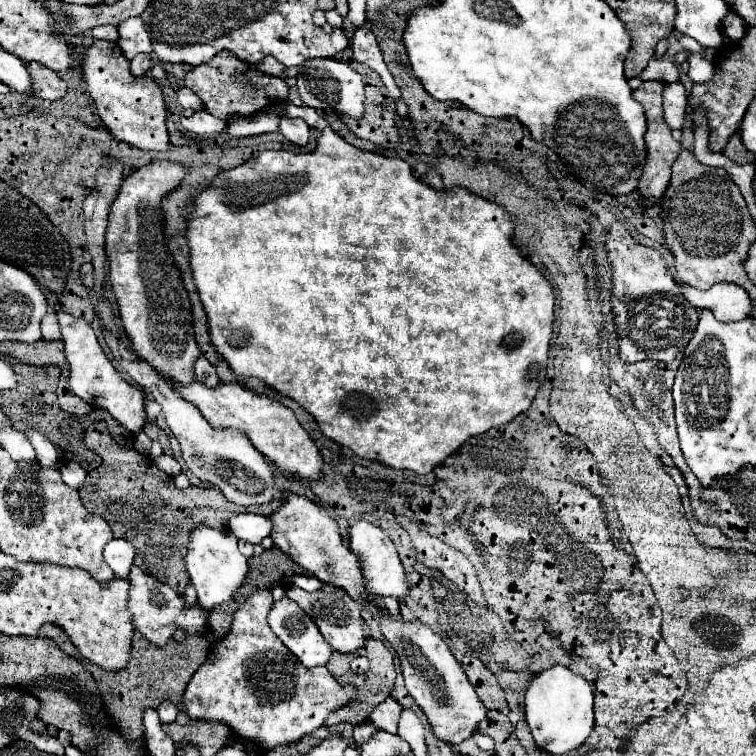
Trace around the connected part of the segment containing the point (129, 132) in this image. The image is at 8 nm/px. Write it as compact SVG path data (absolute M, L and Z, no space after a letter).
M97 40L85 54L81 70L89 82L89 94L97 106L97 112L109 132L135 148L141 150L165 150L169 148L167 132L167 110L163 104L161 88L147 76L131 76L129 62L123 58L117 42Z

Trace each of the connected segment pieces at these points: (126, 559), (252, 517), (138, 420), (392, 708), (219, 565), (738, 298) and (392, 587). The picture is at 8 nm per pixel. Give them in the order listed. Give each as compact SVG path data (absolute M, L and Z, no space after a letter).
M113 538L111 542L105 544L105 550L103 550L103 560L115 572L117 578L129 576L133 556L135 556L135 548L123 538Z
M235 514L227 524L239 540L245 540L249 544L259 544L273 530L271 520L259 514Z
M57 312L59 326L63 332L65 358L69 362L69 388L83 398L93 408L107 410L119 424L123 424L129 432L141 432L145 426L145 392L139 386L131 386L111 364L111 360L103 354L97 336L89 322L77 320L71 314Z
M387 698L369 714L369 720L373 724L377 724L379 728L383 728L385 732L397 732L397 722L399 722L401 710L403 708L399 702L395 702L393 698Z
M199 526L189 534L185 562L187 562L187 572L191 576L191 582L197 588L199 604L205 610L211 610L213 606L231 600L233 592L243 584L249 570L247 558L237 548L237 538L229 530L215 530L209 526Z
M681 284L685 298L695 308L707 308L715 314L719 322L743 320L751 314L749 294L737 284L715 284L709 290L697 290L689 284Z
M359 520L349 530L349 546L361 558L361 568L363 568L363 574L367 580L367 588L377 596L393 596L397 602L403 602L409 586L407 586L407 578L405 578L401 560L397 556L397 550L393 546L391 538L381 528L373 526L371 522Z

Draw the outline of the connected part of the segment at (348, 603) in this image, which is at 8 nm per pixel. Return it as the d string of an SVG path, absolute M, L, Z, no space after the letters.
M293 586L293 588L287 590L287 598L297 602L313 618L319 632L323 634L323 638L329 642L329 646L333 650L337 650L337 652L357 652L363 646L365 634L363 634L361 608L343 590L333 588L333 586L323 586L317 592L305 592L305 590Z

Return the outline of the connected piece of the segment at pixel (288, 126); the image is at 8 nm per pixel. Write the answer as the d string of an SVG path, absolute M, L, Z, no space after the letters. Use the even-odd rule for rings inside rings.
M285 118L281 120L279 132L295 146L305 146L309 140L309 126L301 118Z

